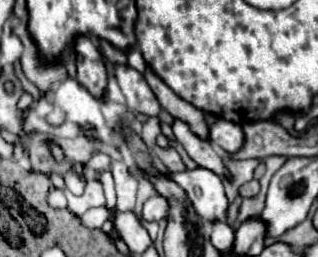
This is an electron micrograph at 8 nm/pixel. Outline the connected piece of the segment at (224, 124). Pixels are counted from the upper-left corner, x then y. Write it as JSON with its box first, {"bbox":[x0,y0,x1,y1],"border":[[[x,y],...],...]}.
{"bbox":[210,119,244,153],"border":[[[218,119],[212,127],[210,127],[210,141],[218,147],[222,147],[228,153],[236,153],[240,151],[240,147],[244,145],[244,131],[240,125],[226,121],[226,119]]]}

